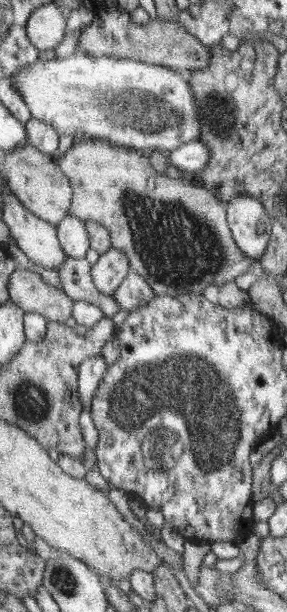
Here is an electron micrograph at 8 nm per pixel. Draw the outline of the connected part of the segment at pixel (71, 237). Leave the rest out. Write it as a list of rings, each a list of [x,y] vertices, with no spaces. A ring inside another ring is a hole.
[[[68,215],[57,227],[61,247],[69,258],[85,259],[91,242],[85,223],[81,218]]]

